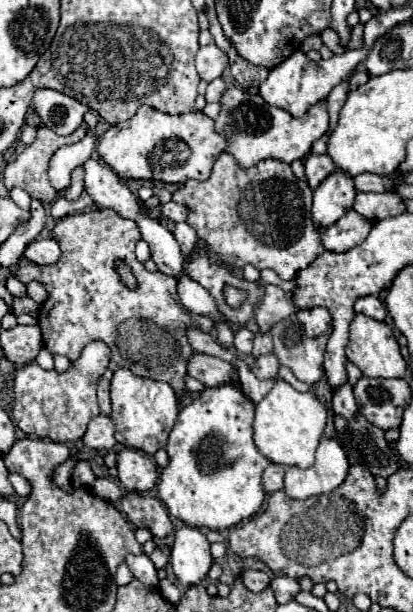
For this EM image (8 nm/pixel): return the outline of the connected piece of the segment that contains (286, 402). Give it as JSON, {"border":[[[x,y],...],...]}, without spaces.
{"border":[[[275,379],[273,389],[255,405],[253,439],[257,449],[273,463],[311,467],[315,463],[315,451],[325,429],[327,411],[313,391],[301,393],[293,389],[287,381]]]}

